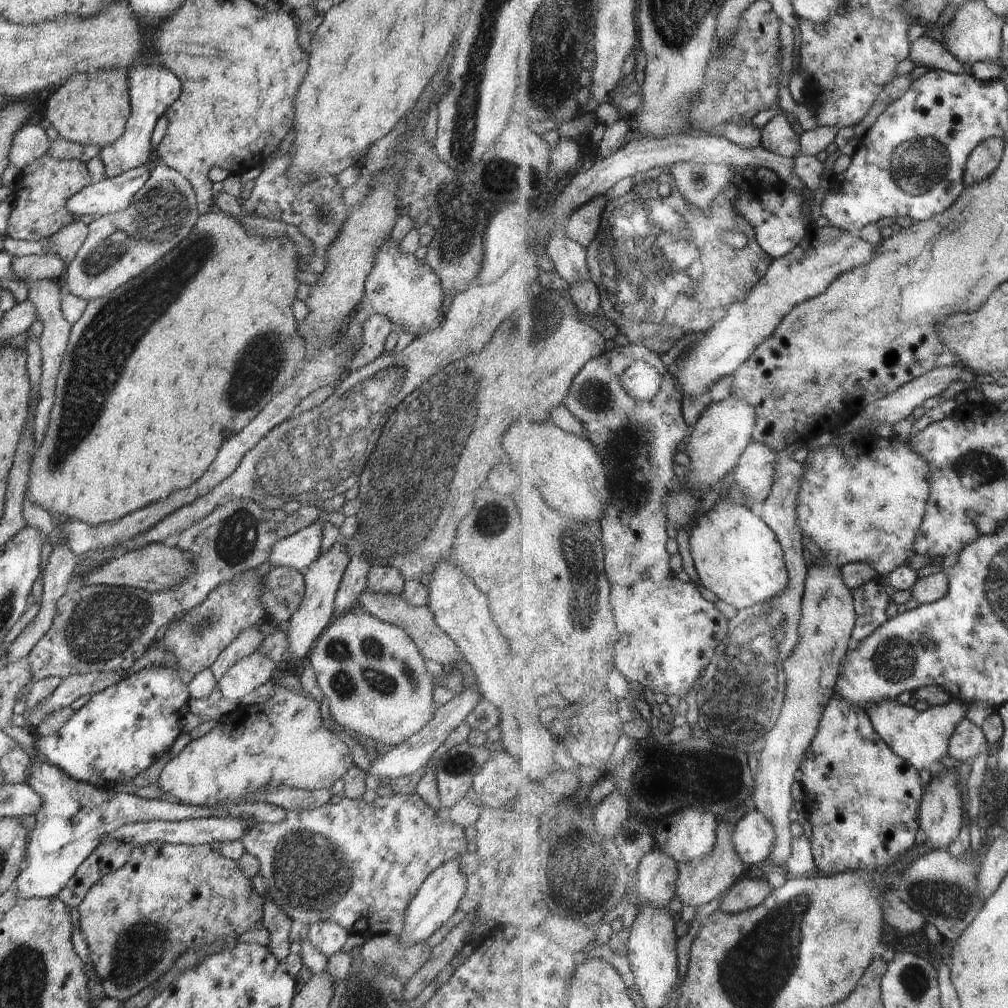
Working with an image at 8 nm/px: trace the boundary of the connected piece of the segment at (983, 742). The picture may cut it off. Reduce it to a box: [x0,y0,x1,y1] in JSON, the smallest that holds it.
[949,719,994,763]

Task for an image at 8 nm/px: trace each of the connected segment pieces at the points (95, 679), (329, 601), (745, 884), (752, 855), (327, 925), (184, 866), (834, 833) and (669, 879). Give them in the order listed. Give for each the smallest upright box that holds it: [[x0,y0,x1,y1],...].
[[23,671,128,729],[285,546,350,661],[721,877,772,914],[736,810,776,865],[307,921,349,959],[78,844,266,1002],[801,694,926,874],[639,846,680,908]]

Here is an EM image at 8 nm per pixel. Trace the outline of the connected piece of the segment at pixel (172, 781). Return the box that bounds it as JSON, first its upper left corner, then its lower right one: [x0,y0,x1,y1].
[158,684,354,807]

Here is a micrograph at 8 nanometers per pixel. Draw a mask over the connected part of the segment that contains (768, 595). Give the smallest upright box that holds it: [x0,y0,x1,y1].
[691,501,791,612]

